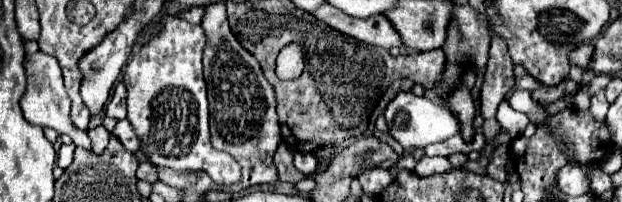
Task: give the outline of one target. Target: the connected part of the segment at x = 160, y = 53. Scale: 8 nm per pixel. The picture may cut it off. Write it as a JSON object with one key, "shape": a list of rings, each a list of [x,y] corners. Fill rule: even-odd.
{"shape":[[[165,16],[161,34],[151,38],[139,48],[139,52],[127,62],[123,70],[123,82],[127,86],[127,120],[141,140],[141,150],[153,166],[171,168],[179,172],[207,172],[217,184],[231,186],[241,178],[241,166],[233,156],[219,152],[209,142],[209,102],[207,88],[201,72],[201,54],[205,46],[205,32],[201,26],[189,24],[183,18]]]}

